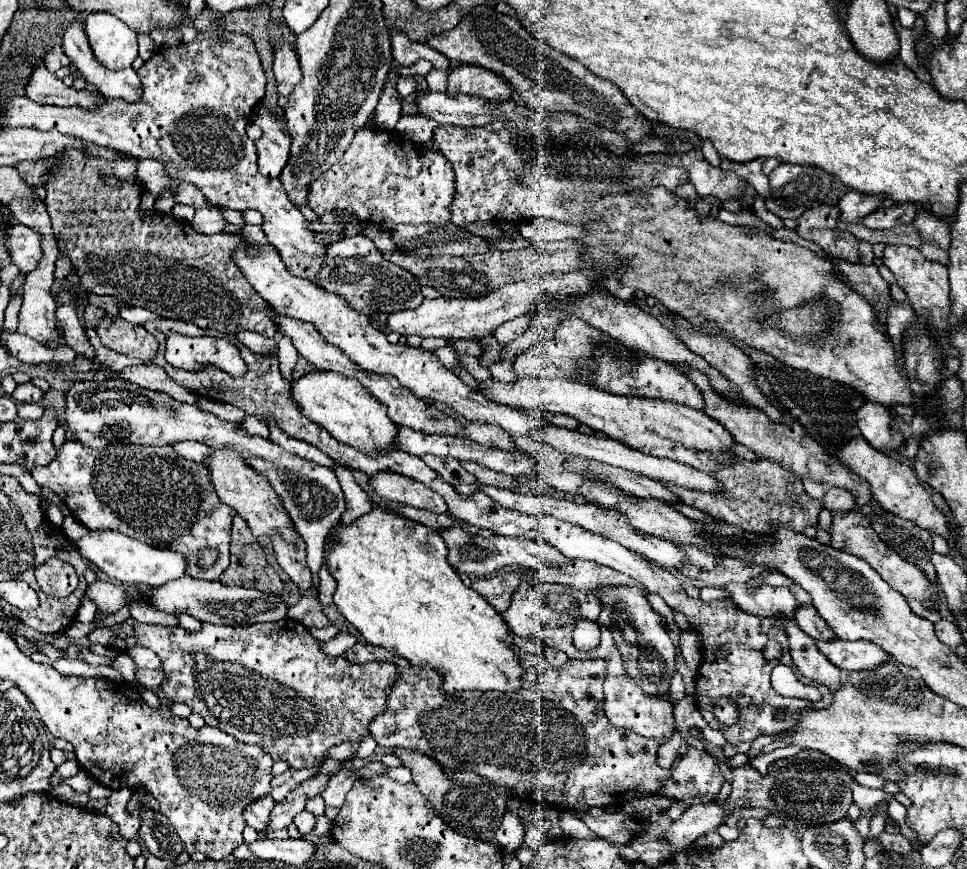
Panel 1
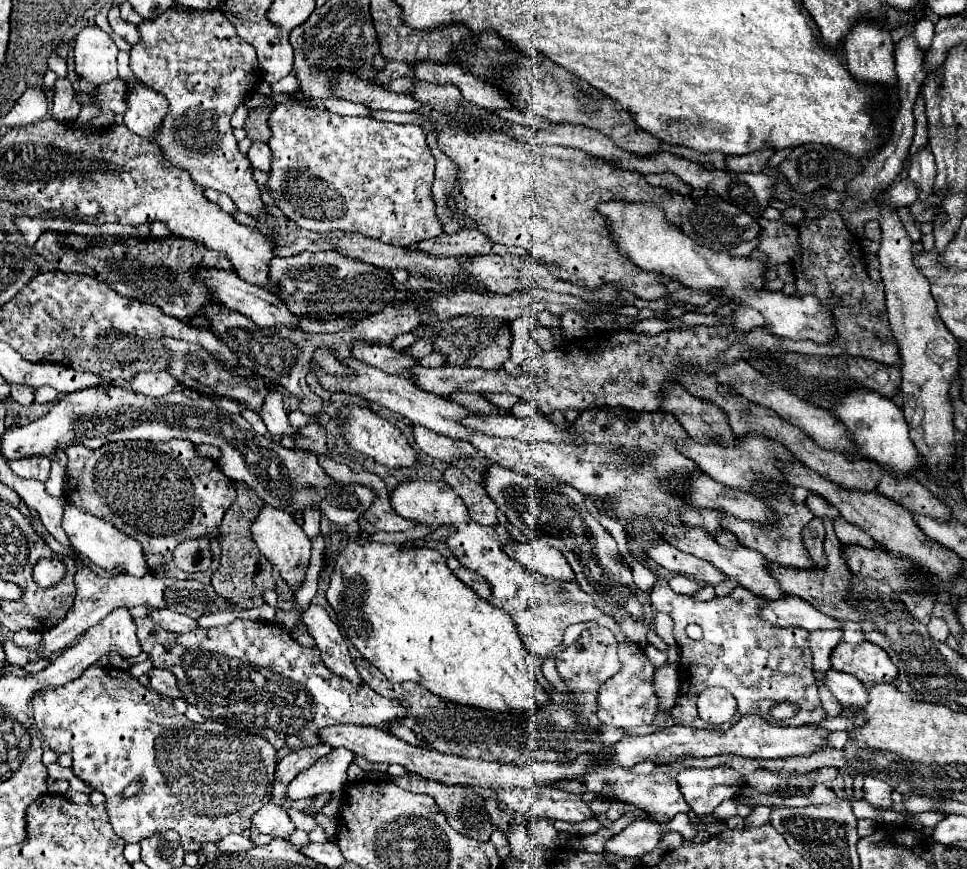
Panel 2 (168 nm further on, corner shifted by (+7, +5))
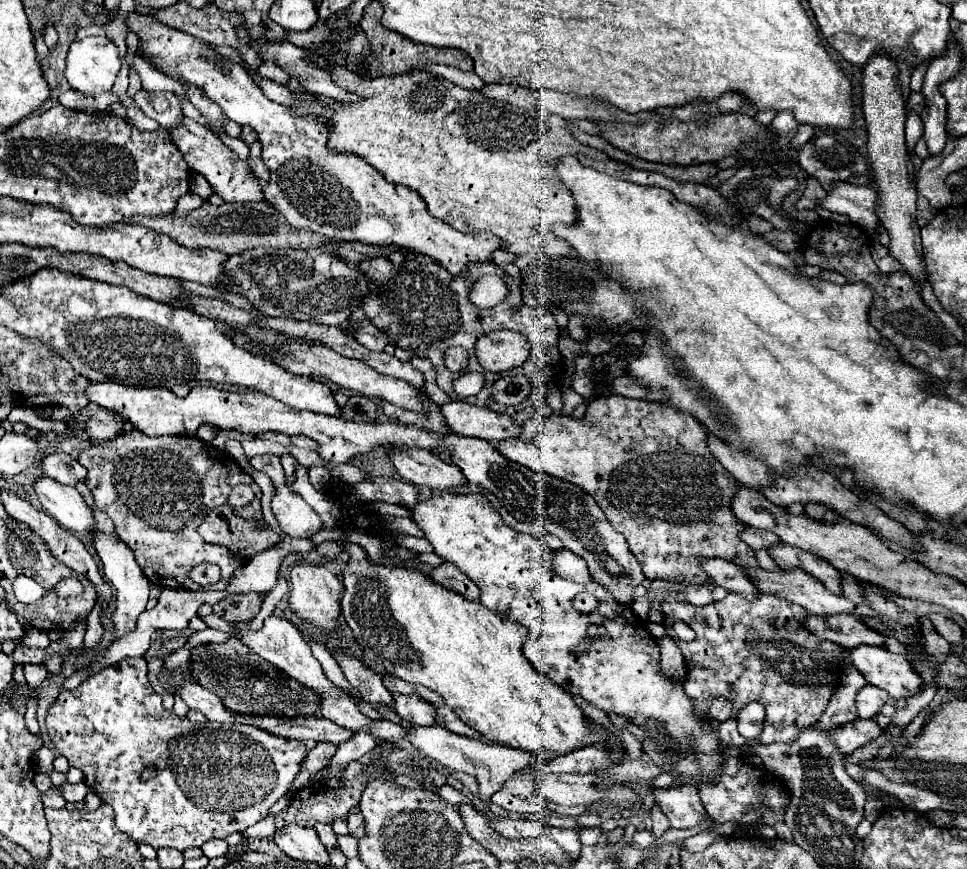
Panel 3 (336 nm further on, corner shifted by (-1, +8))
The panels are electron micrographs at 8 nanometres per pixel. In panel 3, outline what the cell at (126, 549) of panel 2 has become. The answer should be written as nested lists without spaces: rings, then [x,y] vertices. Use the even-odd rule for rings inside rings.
[[[38,476],[32,486],[46,514],[66,530],[74,534],[90,534],[96,528],[94,516],[76,488],[68,488],[48,476]]]

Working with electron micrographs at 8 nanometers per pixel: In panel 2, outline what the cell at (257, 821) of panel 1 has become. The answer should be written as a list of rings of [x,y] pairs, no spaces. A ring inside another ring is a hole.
[[[268,801],[260,811],[256,811],[256,815],[252,817],[252,825],[260,831],[260,833],[268,833],[280,839],[288,839],[294,833],[294,825],[288,817],[288,813],[274,805],[272,801]]]

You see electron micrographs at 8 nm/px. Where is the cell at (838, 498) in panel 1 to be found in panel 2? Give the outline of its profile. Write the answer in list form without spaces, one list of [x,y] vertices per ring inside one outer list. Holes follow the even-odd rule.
[[[808,495],[808,499],[806,499],[806,505],[808,505],[808,509],[816,515],[816,517],[828,517],[828,519],[836,519],[836,517],[840,517],[840,513],[836,511],[836,507],[832,507],[830,503],[824,503],[824,499],[820,499],[818,495]]]

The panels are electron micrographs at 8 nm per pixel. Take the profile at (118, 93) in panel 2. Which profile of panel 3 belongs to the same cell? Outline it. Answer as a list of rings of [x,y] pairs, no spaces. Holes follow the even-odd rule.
[[[140,90],[134,96],[134,102],[148,118],[156,120],[166,130],[176,128],[176,124],[180,124],[180,116],[184,116],[182,104],[176,98],[176,94],[172,94],[172,92],[146,92],[146,90]]]

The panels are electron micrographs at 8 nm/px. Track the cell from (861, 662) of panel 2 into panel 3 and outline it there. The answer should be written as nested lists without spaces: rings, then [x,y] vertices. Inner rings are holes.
[[[862,644],[852,650],[852,664],[868,684],[886,690],[894,700],[918,694],[924,684],[906,656],[892,654],[886,648]]]

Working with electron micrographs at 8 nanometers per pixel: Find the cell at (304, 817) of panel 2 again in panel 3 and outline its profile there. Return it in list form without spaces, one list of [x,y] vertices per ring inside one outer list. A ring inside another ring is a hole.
[[[316,824],[314,830],[318,832],[320,840],[322,840],[328,848],[338,848],[338,838],[336,838],[336,834],[334,834],[334,830],[332,830],[330,824]]]

